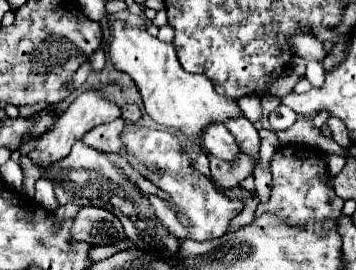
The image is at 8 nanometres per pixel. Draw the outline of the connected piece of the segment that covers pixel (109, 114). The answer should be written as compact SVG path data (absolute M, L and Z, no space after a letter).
M98 88L84 90L84 92L68 106L68 110L64 110L64 112L56 118L54 126L50 128L50 132L46 132L46 134L42 136L42 140L38 140L38 146L28 154L28 158L30 158L34 164L38 164L38 166L48 166L48 164L52 164L52 162L56 162L56 160L62 160L62 158L70 152L72 144L74 144L76 140L80 140L88 130L92 130L92 128L98 126L98 124L112 122L112 120L118 118L118 116L120 116L120 108L118 108L116 104L112 104L112 102L102 94L102 90L98 90Z

